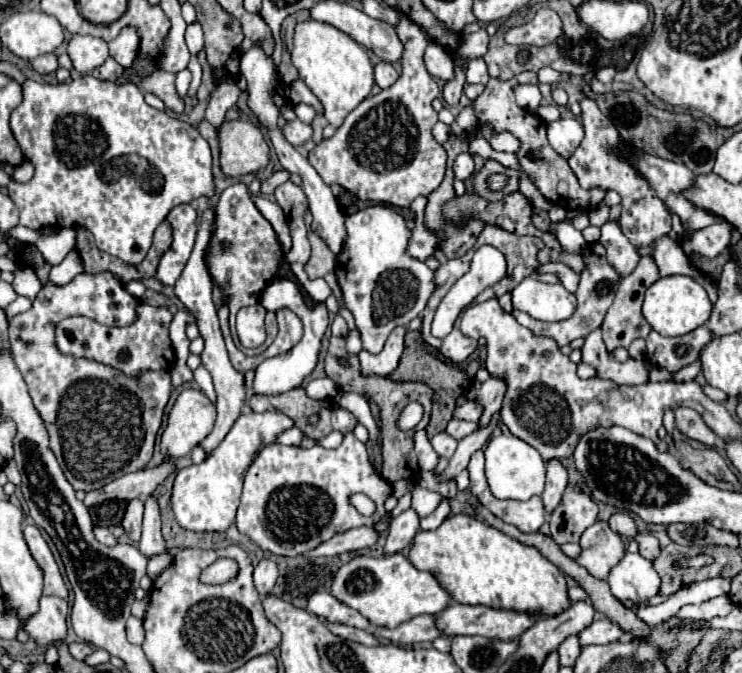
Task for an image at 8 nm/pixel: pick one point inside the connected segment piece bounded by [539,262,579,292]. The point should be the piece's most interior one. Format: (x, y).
(569, 279)

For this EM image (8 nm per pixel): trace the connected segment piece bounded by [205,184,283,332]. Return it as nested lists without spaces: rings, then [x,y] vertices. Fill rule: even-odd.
[[[233,184],[221,192],[215,206],[215,222],[209,246],[205,250],[205,264],[211,280],[221,288],[231,308],[231,330],[235,332],[235,314],[243,306],[259,302],[261,292],[273,280],[283,260],[283,248],[277,240],[273,226],[255,208],[247,186]]]

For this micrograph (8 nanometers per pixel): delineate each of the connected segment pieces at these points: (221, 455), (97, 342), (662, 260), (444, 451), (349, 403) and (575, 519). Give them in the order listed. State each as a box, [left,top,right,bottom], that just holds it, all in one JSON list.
[[173,412,291,532],[55,302,175,378],[639,236,703,278],[431,432,457,458],[335,392,381,442],[549,484,597,544]]

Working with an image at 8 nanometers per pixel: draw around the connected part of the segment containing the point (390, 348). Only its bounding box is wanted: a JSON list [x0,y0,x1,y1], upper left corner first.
[359,328,405,374]

